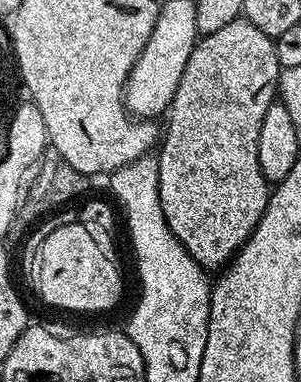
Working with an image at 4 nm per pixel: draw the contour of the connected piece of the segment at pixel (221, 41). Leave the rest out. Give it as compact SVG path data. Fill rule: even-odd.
M245 19L234 21L221 27L221 31L213 31L196 40L193 51L189 55L189 63L185 63L181 83L177 83L177 91L171 100L171 107L165 114L167 133L165 129L161 137L161 144L157 149L161 211L164 212L165 223L168 224L169 231L179 240L181 247L185 247L185 251L189 251L189 255L193 255L195 262L208 271L222 270L230 262L257 227L257 223L267 206L269 182L261 173L261 159L257 159L257 138L261 135L261 119L265 119L265 111L269 111L269 107L276 104L280 72L273 38L265 35L265 31L261 31L261 27L253 27L253 23L249 23Z

